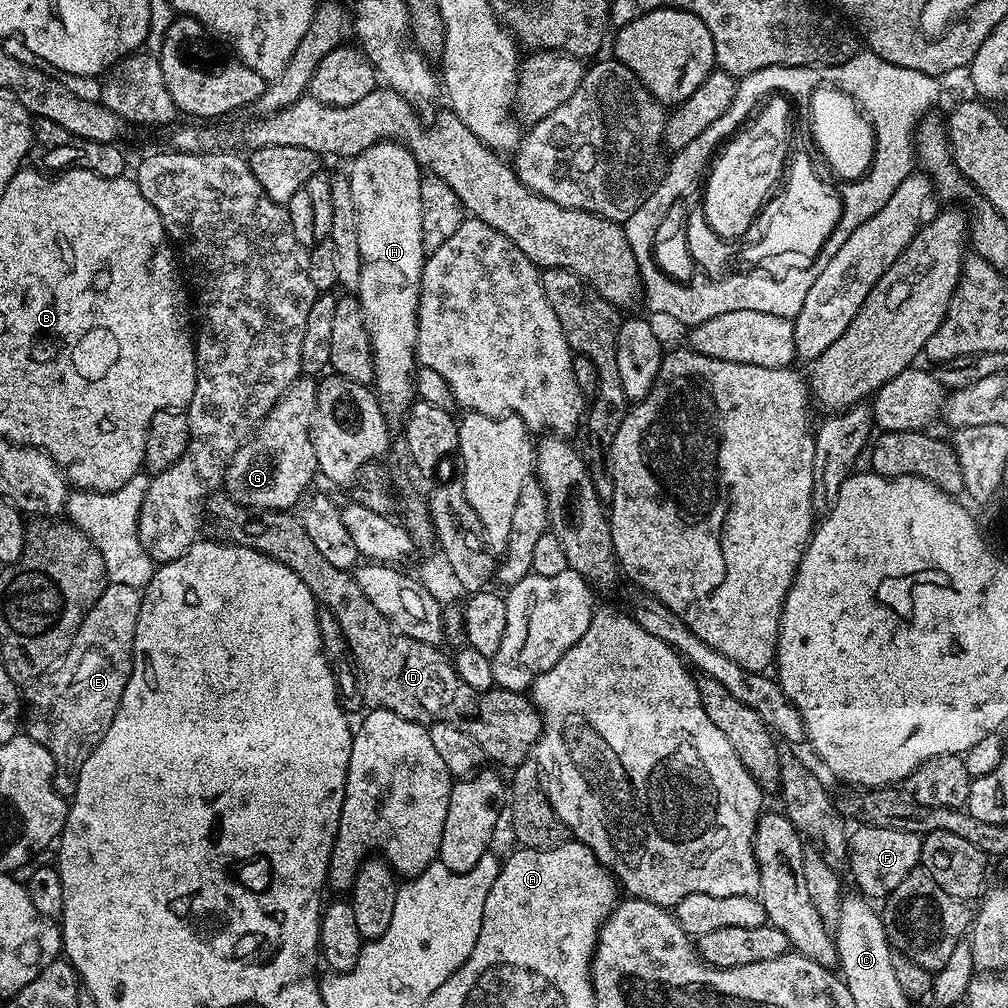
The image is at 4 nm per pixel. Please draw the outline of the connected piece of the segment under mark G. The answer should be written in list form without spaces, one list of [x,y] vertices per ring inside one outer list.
[[[307,374],[297,376],[294,383],[284,391],[282,398],[269,410],[260,427],[247,437],[240,449],[232,455],[232,461],[224,471],[222,488],[233,502],[253,510],[261,508],[279,512],[295,509],[295,504],[301,503],[300,495],[307,490],[308,483],[318,476],[316,455],[312,445],[312,415],[316,409],[317,387],[317,381],[313,377]]]

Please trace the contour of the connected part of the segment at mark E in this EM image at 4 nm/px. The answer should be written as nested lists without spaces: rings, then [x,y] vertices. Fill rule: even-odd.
[[[109,584],[104,589],[102,598],[94,602],[94,606],[86,614],[70,650],[55,668],[49,668],[27,685],[22,692],[22,728],[34,742],[46,746],[56,763],[56,792],[70,798],[76,792],[76,775],[80,772],[82,762],[102,742],[106,730],[110,730],[110,722],[114,722],[114,714],[122,702],[122,694],[126,690],[126,682],[132,673],[132,647],[134,634],[140,617],[141,589],[134,586]]]

